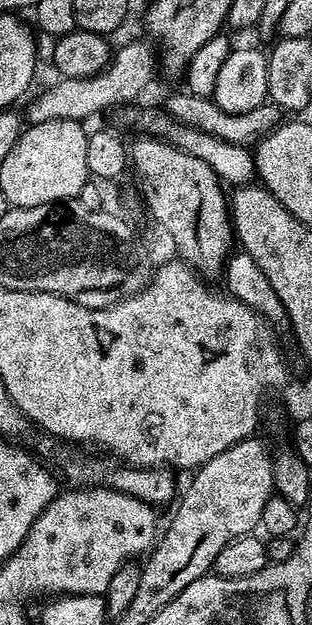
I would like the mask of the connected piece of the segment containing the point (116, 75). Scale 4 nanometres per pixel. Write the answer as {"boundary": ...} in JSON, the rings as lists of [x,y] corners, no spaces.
{"boundary":[[[145,39],[142,40],[130,40],[119,52],[117,49],[117,51],[111,55],[106,68],[100,70],[94,76],[89,76],[88,78],[62,78],[57,81],[59,84],[54,84],[51,88],[44,89],[43,92],[39,94],[38,100],[32,101],[30,109],[24,112],[25,119],[29,121],[30,124],[39,124],[40,122],[46,122],[48,120],[76,120],[82,122],[85,121],[85,116],[94,116],[104,108],[112,108],[116,104],[126,106],[134,102],[134,99],[149,86],[150,79],[154,76],[154,68],[156,72],[155,49],[151,47]]]}

